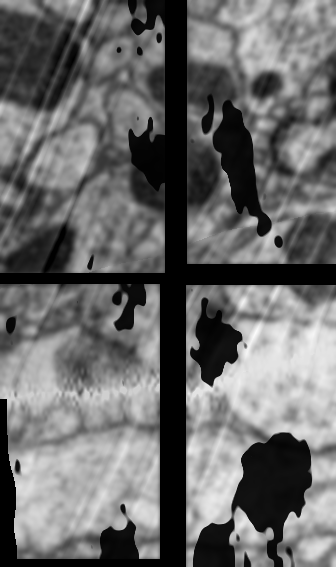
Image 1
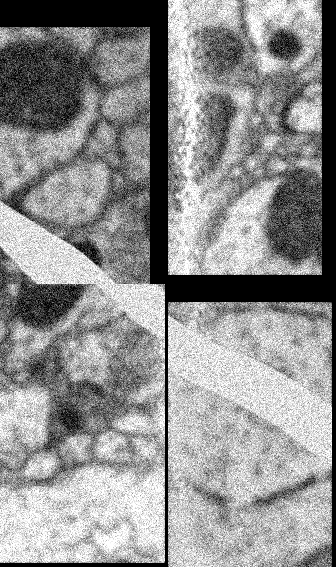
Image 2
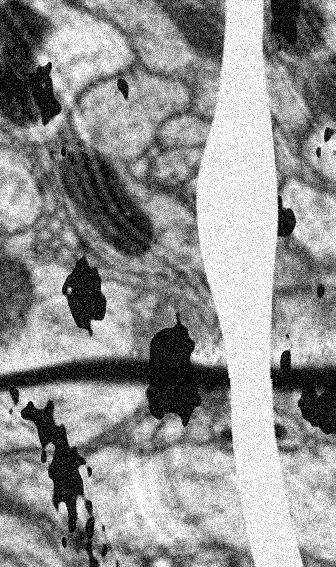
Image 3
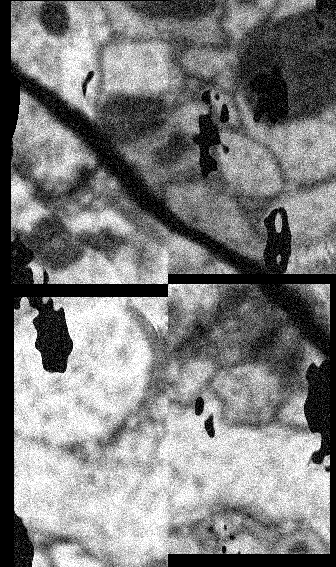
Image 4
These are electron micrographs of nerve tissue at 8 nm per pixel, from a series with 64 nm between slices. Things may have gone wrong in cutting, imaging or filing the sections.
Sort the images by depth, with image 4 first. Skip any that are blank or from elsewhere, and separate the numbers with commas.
4, 1, 2, 3

